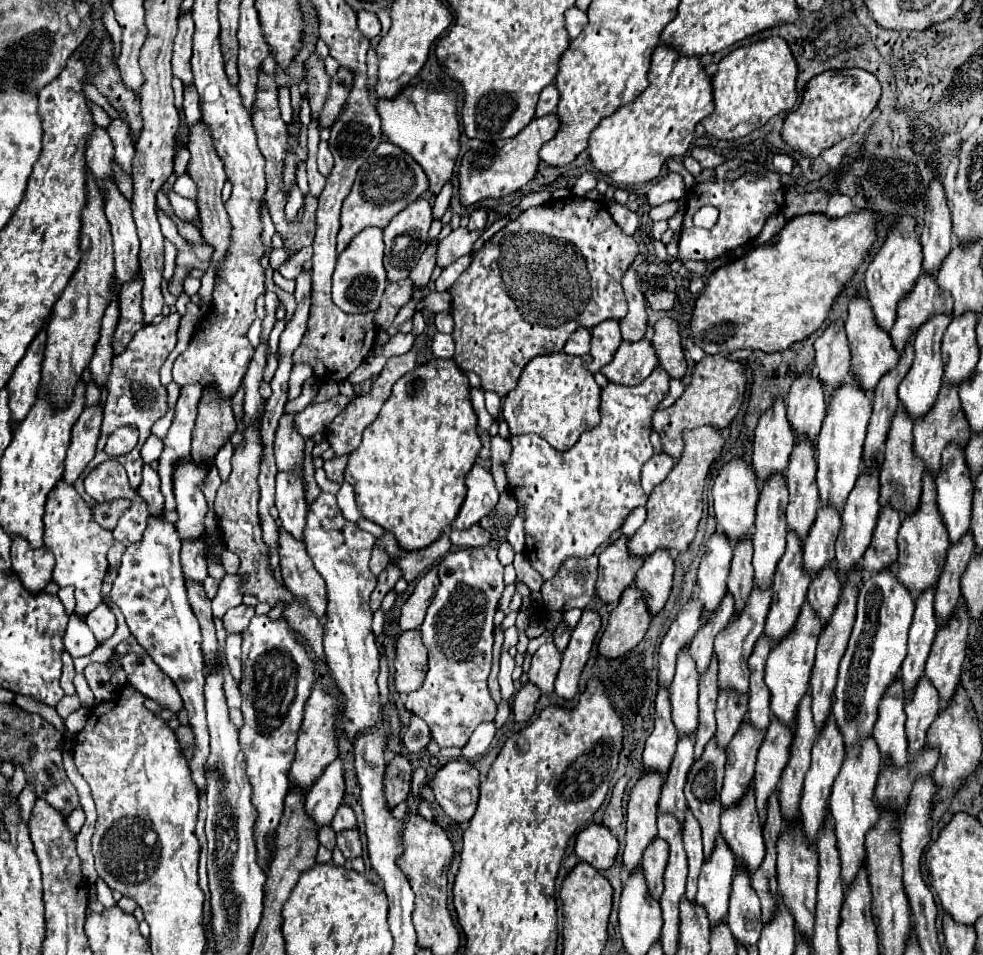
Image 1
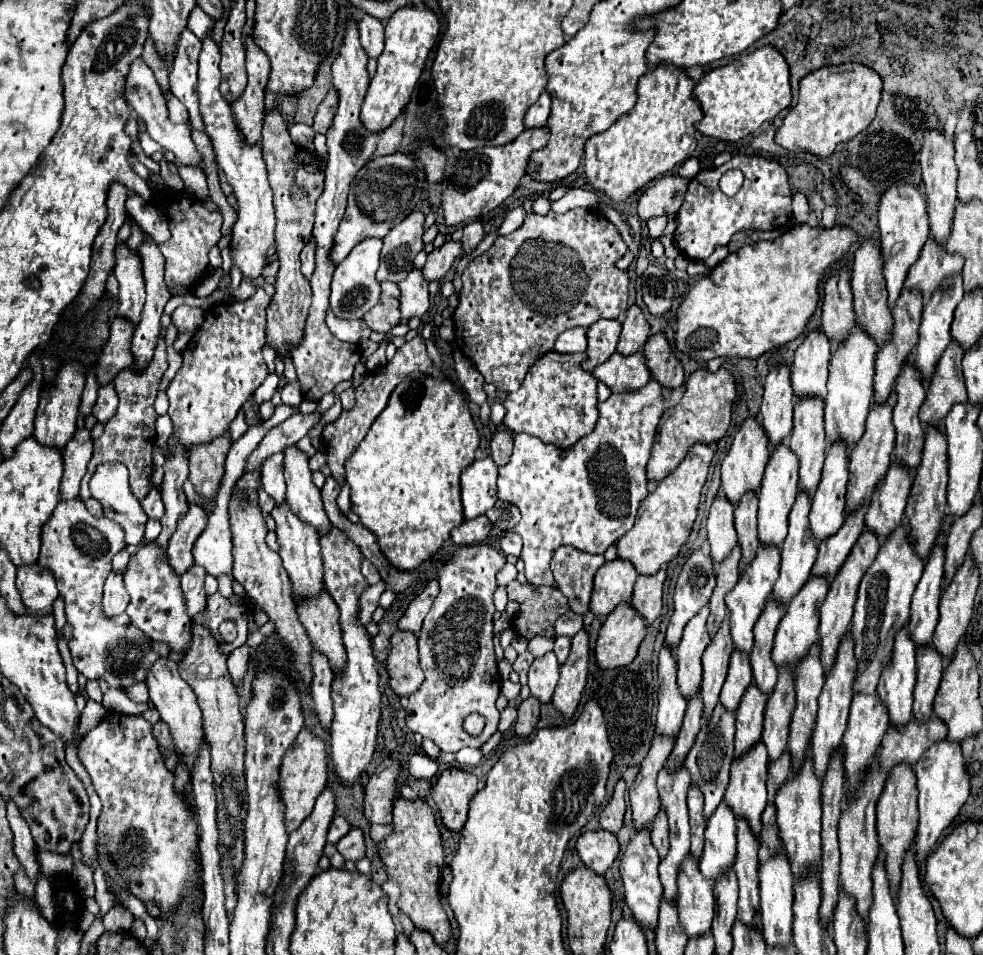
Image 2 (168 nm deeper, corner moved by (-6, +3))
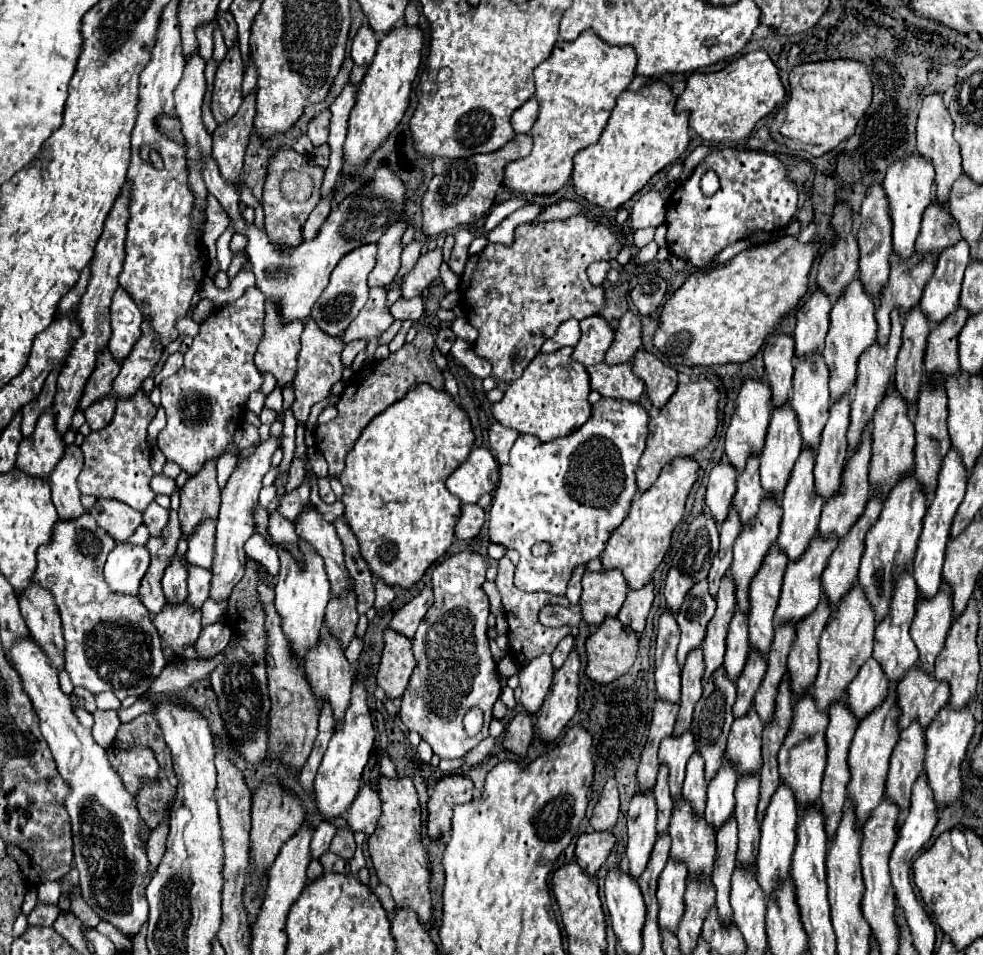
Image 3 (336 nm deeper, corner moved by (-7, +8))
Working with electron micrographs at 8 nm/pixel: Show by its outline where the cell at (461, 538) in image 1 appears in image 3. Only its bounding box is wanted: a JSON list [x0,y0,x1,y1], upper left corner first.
[456,505,484,539]

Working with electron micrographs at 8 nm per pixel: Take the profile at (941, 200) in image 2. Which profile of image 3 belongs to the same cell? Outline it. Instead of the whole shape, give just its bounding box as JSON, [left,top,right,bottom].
[916,93,962,203]

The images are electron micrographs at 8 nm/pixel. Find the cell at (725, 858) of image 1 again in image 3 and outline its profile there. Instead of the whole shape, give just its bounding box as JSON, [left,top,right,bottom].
[706,759,738,829]

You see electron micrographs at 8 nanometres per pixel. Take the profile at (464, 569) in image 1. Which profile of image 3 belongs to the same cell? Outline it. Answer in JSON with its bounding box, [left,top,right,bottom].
[400,551,500,759]

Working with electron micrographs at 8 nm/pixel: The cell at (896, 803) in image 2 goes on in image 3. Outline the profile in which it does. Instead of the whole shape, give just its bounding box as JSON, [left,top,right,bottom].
[886,723,924,825]

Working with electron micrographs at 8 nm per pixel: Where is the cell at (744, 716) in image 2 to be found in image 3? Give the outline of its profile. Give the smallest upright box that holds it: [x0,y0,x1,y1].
[734,647,766,717]

